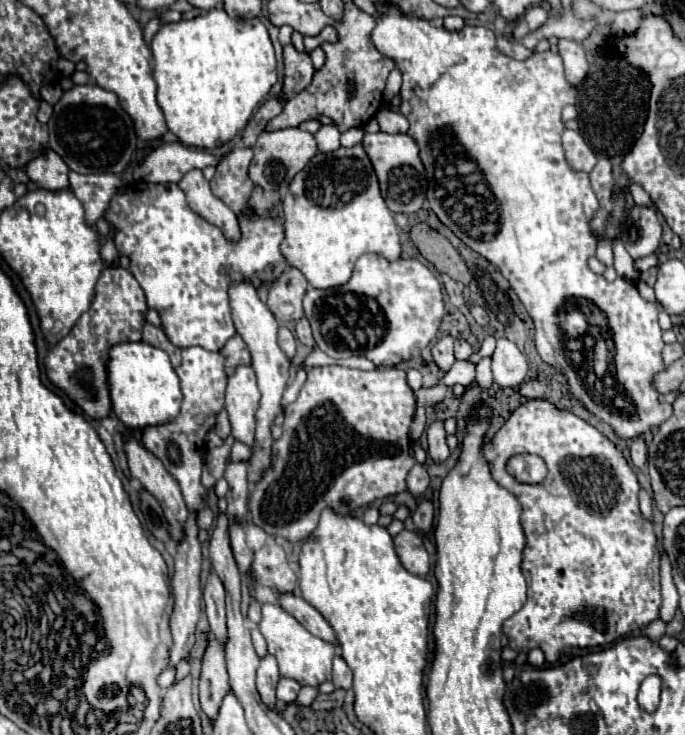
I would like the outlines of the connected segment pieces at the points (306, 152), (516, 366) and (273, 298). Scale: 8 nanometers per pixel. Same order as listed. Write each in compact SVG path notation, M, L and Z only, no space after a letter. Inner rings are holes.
M289 127L289 129L281 129L281 131L263 131L259 135L253 151L255 151L255 157L249 167L249 179L265 191L277 189L281 195L285 195L293 177L317 153L317 141L311 133L301 131L299 127Z
M497 339L495 353L491 355L493 381L501 387L517 387L527 375L527 361L515 343Z
M295 267L285 269L269 287L267 307L277 321L297 321L303 317L303 295L307 291L307 279Z

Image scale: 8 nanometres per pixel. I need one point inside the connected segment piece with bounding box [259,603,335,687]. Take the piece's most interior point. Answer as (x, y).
(301, 656)

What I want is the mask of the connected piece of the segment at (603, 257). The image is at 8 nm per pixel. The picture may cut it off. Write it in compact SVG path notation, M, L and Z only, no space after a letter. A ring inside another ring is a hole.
M600 239L597 243L596 257L605 266L613 266L612 243L608 239Z

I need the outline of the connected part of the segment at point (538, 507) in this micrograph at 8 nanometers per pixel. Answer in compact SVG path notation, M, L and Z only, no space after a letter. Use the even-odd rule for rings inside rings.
M533 399L533 401L527 401L523 403L521 407L517 407L509 421L505 421L505 425L495 433L495 437L483 445L483 455L485 455L485 461L489 463L489 469L491 469L491 475L493 479L505 487L507 491L511 491L517 501L521 503L521 525L523 525L523 533L525 533L525 549L523 549L523 561L521 561L521 571L527 579L527 603L511 617L503 623L503 633L507 635L509 639L509 647L515 649L515 651L531 651L535 647L539 647L543 653L545 653L545 659L547 663L555 663L555 659L559 657L559 653L567 647L605 647L605 645L611 645L613 641L621 639L623 635L639 629L639 627L645 627L649 625L651 621L655 621L659 617L659 611L662 603L662 597L660 593L660 557L657 551L657 538L654 534L653 525L641 514L639 508L639 501L637 501L637 493L639 493L639 483L637 483L637 475L633 473L633 469L629 467L627 459L623 457L623 453L601 433L597 431L593 425L589 425L587 421L583 421L581 417L573 415L571 411L563 411L563 409L557 409L555 405L551 405L549 401L545 399ZM519 453L533 453L533 455L545 455L545 463L549 467L549 473L545 477L543 483L535 485L535 487L529 487L529 485L523 485L523 483L517 483L507 471L505 471L505 461L511 457L511 455L519 455ZM593 613L597 615L597 621L599 625L593 623Z

